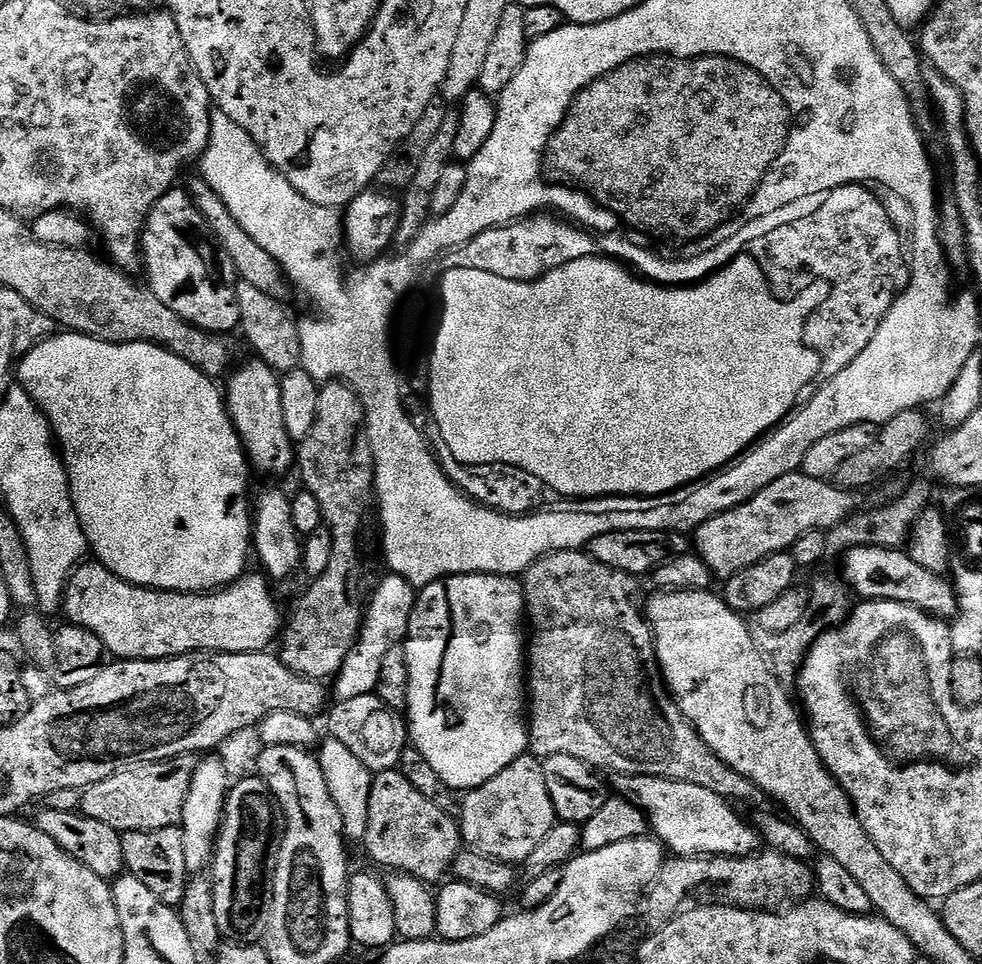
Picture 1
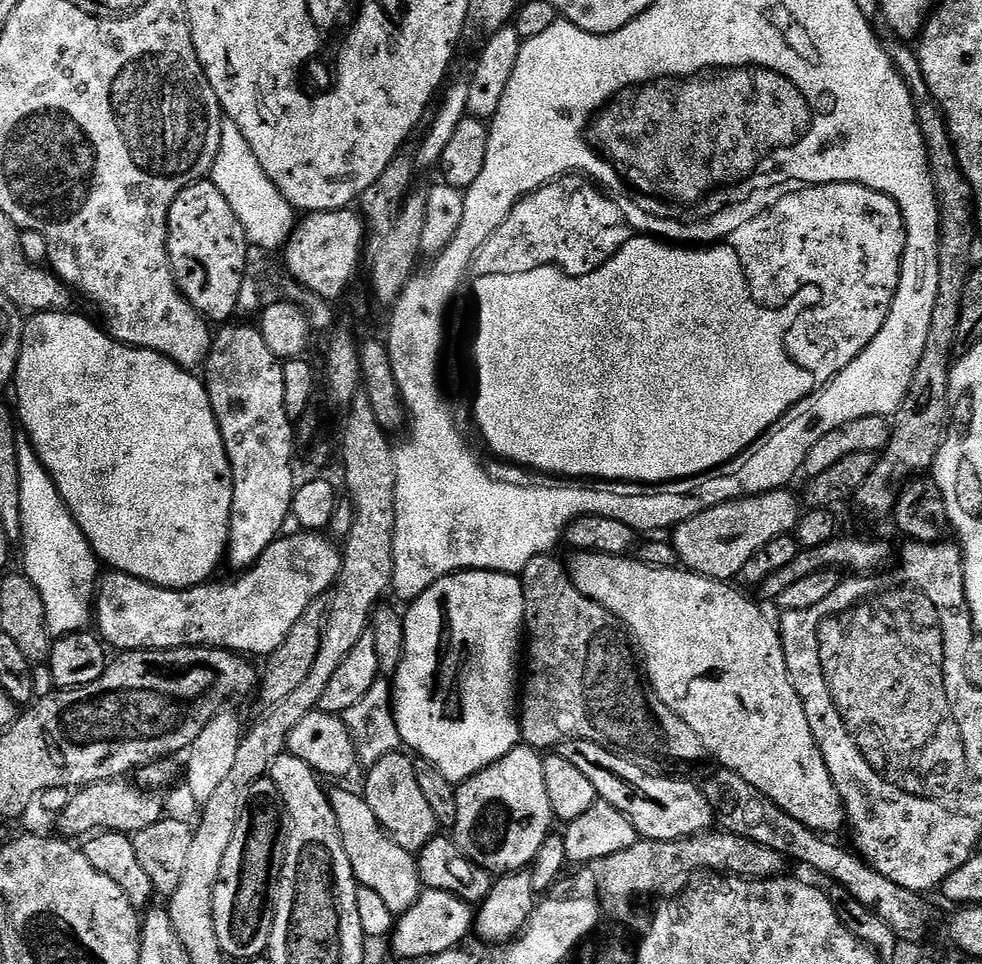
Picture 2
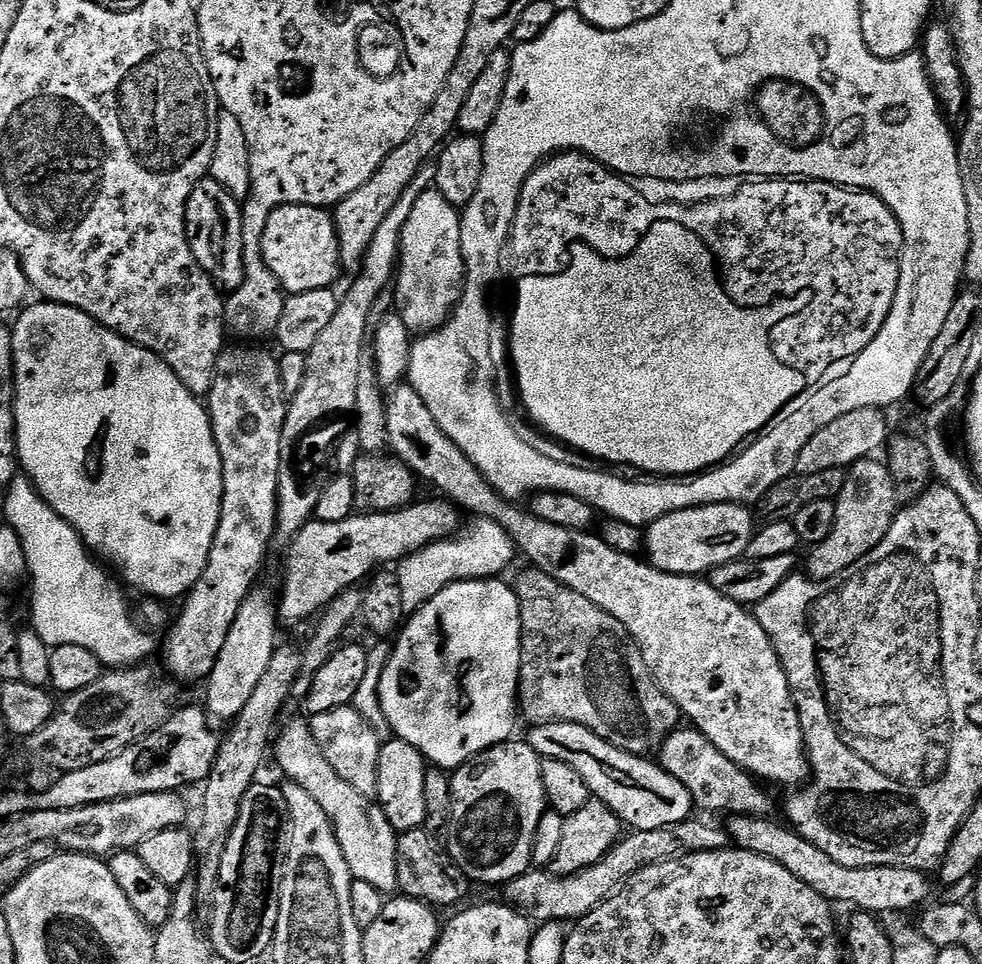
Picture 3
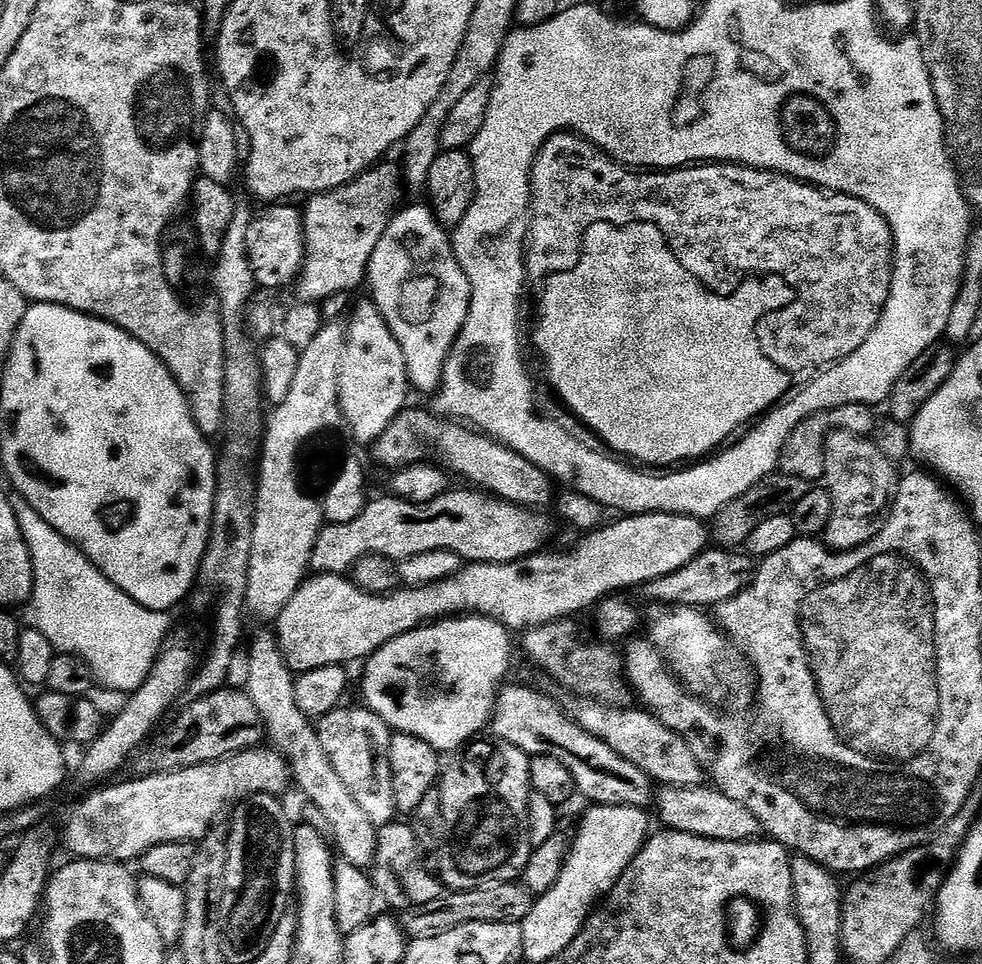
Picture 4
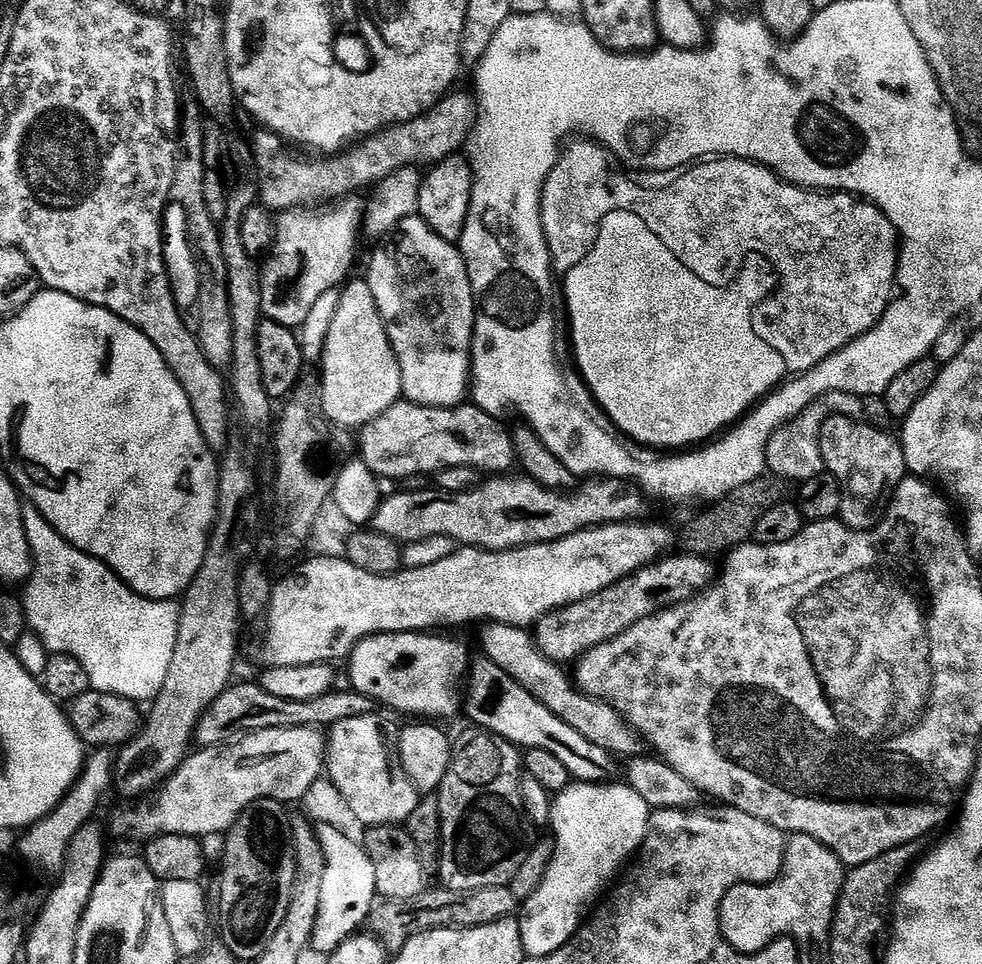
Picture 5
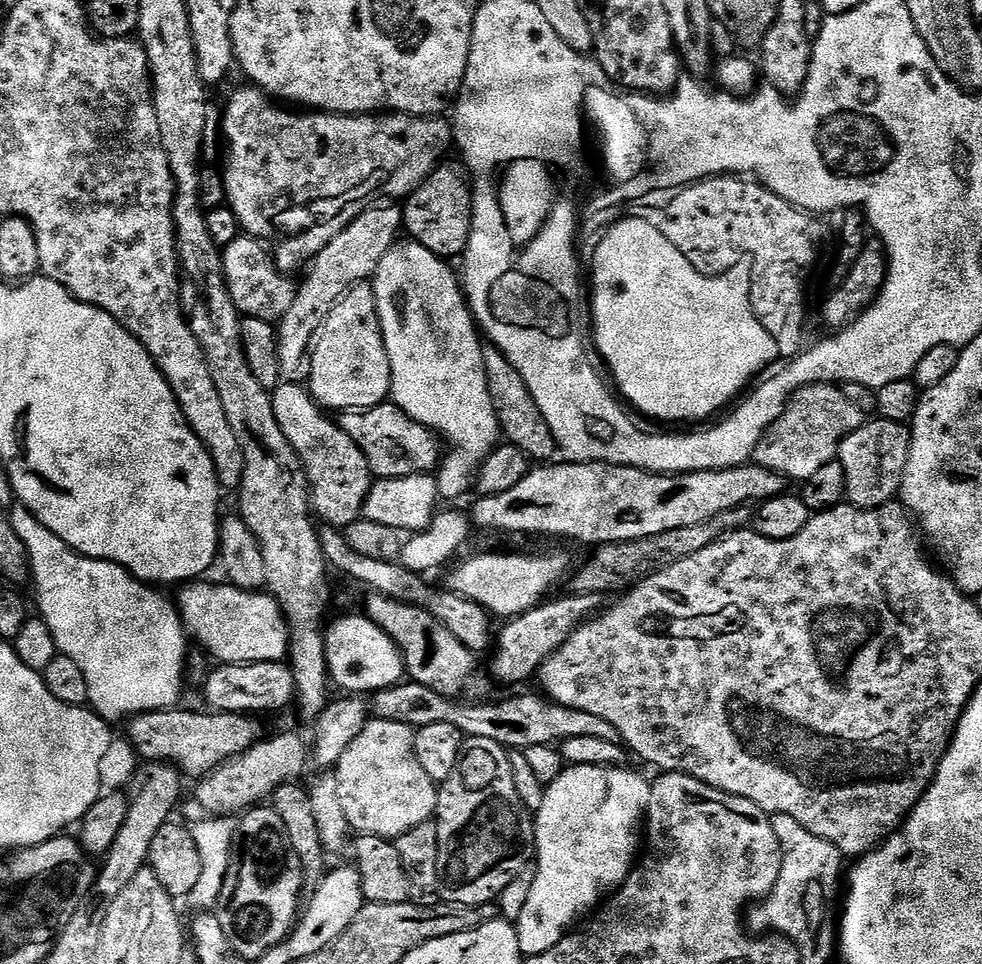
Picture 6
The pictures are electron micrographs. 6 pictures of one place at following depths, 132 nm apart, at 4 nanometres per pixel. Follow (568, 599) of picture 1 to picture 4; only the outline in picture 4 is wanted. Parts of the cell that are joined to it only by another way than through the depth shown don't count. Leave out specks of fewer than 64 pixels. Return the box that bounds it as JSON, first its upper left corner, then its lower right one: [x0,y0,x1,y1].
[523,618,630,705]

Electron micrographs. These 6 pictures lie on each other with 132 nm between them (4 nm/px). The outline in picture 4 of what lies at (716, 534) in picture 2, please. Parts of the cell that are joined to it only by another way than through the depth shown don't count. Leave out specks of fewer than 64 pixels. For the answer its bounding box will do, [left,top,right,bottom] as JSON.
[274,512,710,674]

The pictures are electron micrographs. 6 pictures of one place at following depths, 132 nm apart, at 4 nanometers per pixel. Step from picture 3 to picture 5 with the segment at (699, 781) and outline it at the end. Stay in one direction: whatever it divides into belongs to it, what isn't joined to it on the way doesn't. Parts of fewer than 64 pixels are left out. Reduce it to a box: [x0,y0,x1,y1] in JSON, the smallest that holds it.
[480,620,642,758]

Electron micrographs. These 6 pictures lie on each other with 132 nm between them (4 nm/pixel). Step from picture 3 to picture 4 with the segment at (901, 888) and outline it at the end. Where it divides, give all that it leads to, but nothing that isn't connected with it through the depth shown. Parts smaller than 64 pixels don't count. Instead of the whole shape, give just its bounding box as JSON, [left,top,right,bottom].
[654,786,762,842]

